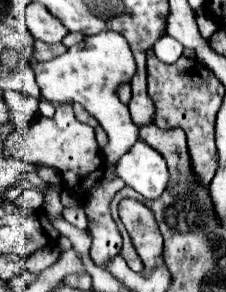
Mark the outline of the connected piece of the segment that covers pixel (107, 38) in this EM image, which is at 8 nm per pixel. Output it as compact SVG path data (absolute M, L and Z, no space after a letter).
M106 30L94 36L86 36L80 44L70 46L62 56L56 56L48 62L34 60L32 68L44 100L52 104L80 102L100 122L100 126L108 134L108 144L102 148L106 164L118 162L120 156L128 152L138 140L138 126L132 122L128 106L122 104L116 96L116 86L120 82L130 82L136 72L134 56L122 34Z

